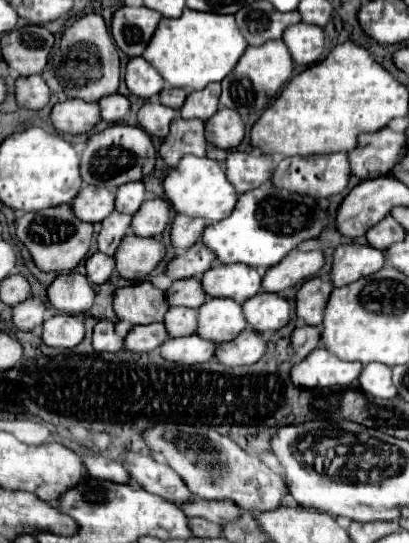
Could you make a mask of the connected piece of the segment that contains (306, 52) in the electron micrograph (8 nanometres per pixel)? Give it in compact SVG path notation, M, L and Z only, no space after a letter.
M295 23L285 29L283 41L287 49L291 51L291 57L299 65L311 65L319 59L323 53L323 29L317 25L307 25L307 23Z

